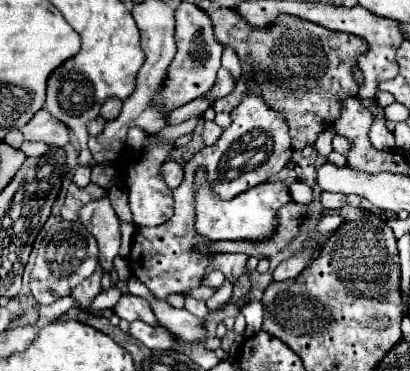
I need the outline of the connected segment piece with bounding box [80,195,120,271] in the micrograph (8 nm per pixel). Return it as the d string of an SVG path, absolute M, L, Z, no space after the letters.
M108 195L86 203L80 209L80 221L98 239L100 263L104 271L110 271L112 259L118 255L118 249L120 249L120 219L114 207L110 205Z

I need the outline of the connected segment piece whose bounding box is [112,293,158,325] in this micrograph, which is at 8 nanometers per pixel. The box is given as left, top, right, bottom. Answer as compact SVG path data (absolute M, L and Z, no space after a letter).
M124 293L112 311L120 319L126 319L126 321L140 319L140 321L146 321L150 325L158 325L156 319L154 319L154 313L150 311L150 303L146 299L142 299L142 297L130 295L130 293Z

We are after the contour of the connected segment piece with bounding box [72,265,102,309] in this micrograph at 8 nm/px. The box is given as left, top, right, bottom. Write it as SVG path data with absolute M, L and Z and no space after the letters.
M98 265L96 271L94 271L88 279L84 279L78 287L74 287L72 297L80 303L82 309L86 309L86 307L90 305L90 301L102 291L102 287L100 287L100 279L102 279L102 267Z

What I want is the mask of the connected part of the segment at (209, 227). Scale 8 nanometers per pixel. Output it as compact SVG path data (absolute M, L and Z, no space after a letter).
M198 169L194 173L194 199L196 199L196 233L202 239L210 241L222 241L222 239L264 239L274 233L276 227L276 211L290 201L288 185L284 183L260 183L258 187L244 191L242 195L236 195L234 199L226 201L214 193L210 187L208 175L204 169Z

